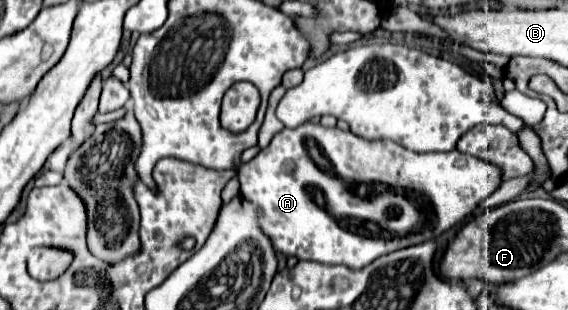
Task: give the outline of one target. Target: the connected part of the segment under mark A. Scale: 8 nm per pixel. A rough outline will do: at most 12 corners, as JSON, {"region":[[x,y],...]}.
{"region":[[321,122],[237,172],[275,252],[359,270],[503,182]]}

